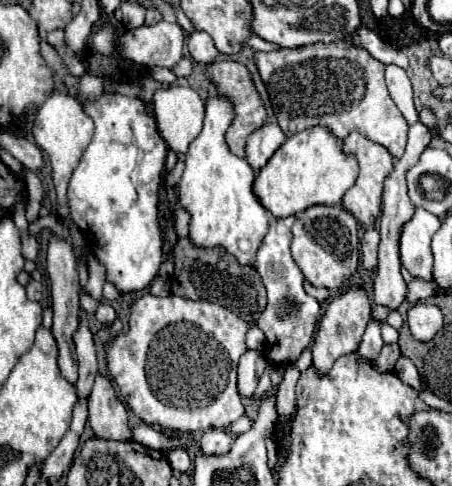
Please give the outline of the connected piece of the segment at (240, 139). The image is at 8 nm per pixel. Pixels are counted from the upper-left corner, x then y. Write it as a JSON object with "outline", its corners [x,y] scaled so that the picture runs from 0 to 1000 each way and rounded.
{"outline":[[[487,123],[487,128],[469,128],[469,132],[460,136],[456,152],[460,152],[465,165],[478,173],[478,181],[482,181],[487,193],[500,193],[500,198],[513,198],[513,202],[518,202],[522,243],[518,243],[513,259],[504,263],[504,272],[500,272],[500,292],[504,292],[509,309],[513,309],[522,321],[540,325],[540,305],[544,305],[549,280],[553,280],[562,267],[580,263],[580,259],[588,255],[588,243],[593,243],[588,222],[584,222],[584,210],[580,210],[580,202],[575,202],[566,177],[562,177],[562,169],[558,169],[553,144],[549,144],[540,132],[531,132],[531,128]]]}

